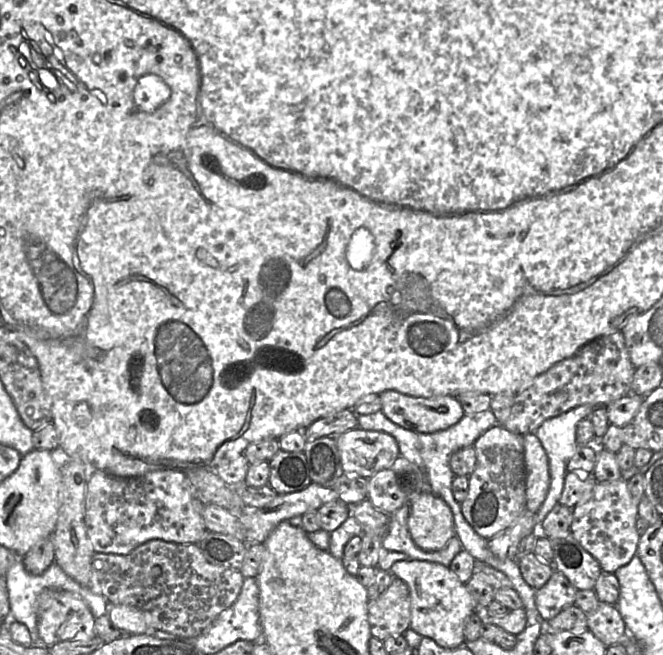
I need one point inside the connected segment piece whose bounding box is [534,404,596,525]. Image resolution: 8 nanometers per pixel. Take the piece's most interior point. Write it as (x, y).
(558, 435)

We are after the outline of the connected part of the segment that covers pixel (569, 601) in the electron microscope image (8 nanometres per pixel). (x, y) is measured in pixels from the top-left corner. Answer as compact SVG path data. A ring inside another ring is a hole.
M554 569L554 572L547 583L536 590L535 604L540 614L541 621L547 622L558 615L563 609L574 605L577 591L578 590L561 572Z

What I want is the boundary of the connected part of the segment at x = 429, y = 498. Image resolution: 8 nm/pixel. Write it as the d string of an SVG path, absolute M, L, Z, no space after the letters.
M430 492L414 496L409 503L408 529L414 543L425 551L438 551L456 535L453 514L447 503Z

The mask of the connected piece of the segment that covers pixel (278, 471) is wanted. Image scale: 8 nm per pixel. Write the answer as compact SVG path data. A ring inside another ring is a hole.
M279 450L269 461L269 468L268 485L277 494L298 492L311 483L308 463L303 451Z

